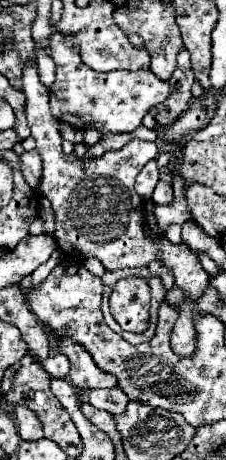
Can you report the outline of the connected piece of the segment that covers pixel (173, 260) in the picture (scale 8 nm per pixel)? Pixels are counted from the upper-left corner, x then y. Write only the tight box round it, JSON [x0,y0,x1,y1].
[22,63,210,299]

